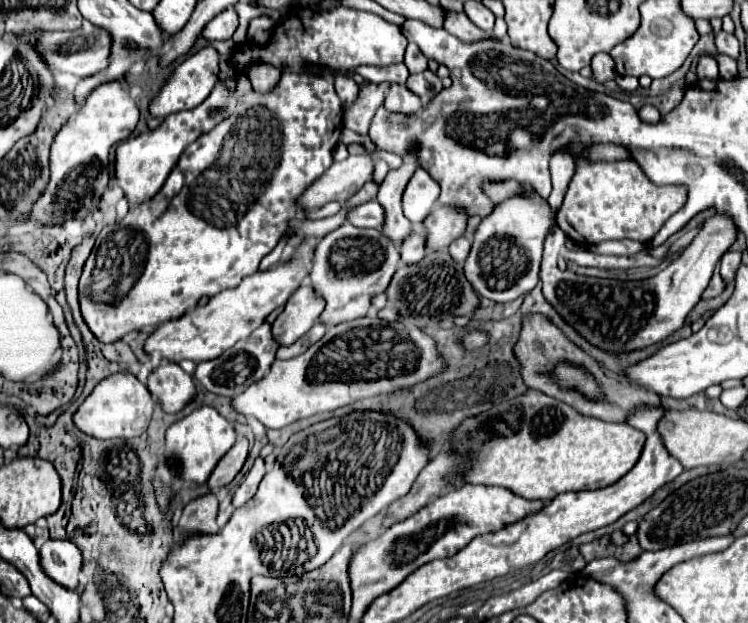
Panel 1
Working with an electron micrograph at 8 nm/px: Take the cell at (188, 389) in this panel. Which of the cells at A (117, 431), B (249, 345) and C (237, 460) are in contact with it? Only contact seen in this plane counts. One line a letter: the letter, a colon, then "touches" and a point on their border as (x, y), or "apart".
A: touches (151, 394)
B: touches (195, 382)
C: apart

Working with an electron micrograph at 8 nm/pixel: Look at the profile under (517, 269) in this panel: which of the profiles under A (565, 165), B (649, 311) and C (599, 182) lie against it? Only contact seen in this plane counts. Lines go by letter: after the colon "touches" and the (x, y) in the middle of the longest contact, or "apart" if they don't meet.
A: touches (550, 205)
B: touches (543, 250)
C: touches (555, 218)

